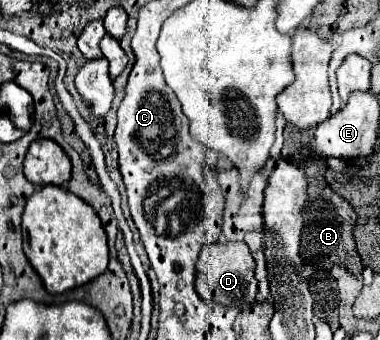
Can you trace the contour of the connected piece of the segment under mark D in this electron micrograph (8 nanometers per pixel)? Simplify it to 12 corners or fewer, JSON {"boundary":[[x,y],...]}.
{"boundary":[[244,241],[206,245],[196,291],[208,303],[250,305],[256,263]]}

